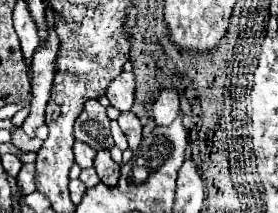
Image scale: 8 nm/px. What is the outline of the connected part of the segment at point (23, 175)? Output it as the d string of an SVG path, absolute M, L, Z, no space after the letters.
M32 163L22 165L22 169L20 169L20 173L18 173L18 183L22 185L24 195L36 191L36 183L34 183L34 165L32 165Z

